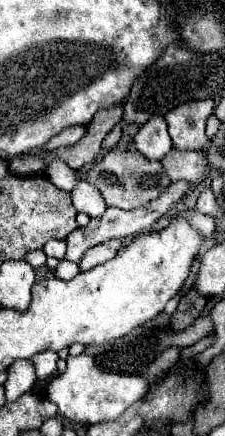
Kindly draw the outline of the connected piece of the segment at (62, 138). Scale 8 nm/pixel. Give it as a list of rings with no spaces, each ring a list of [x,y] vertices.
[[[78,126],[78,128],[66,128],[64,132],[56,134],[46,146],[44,150],[56,150],[56,148],[64,148],[64,146],[72,146],[76,144],[86,132],[86,126]]]

